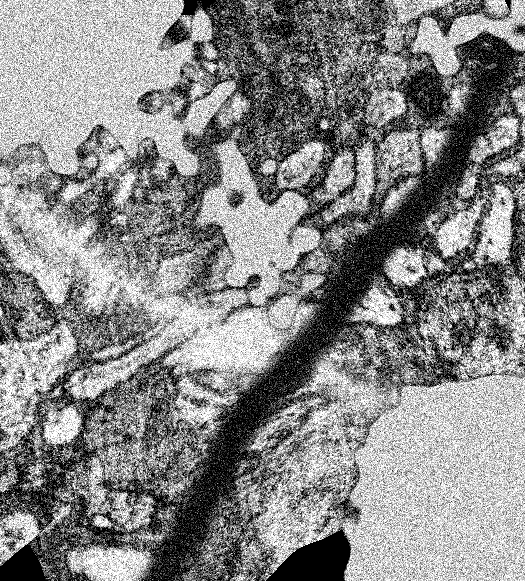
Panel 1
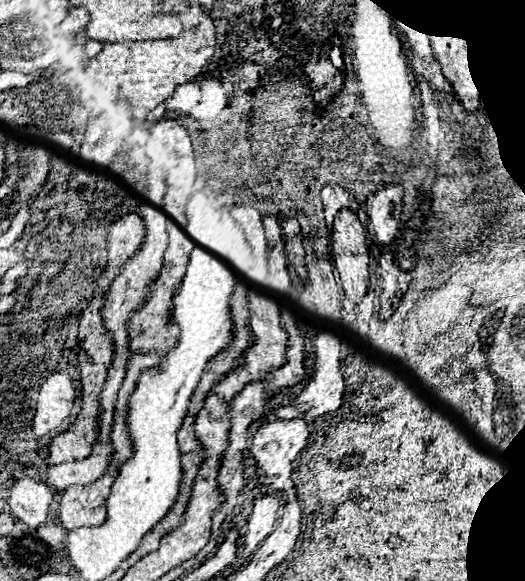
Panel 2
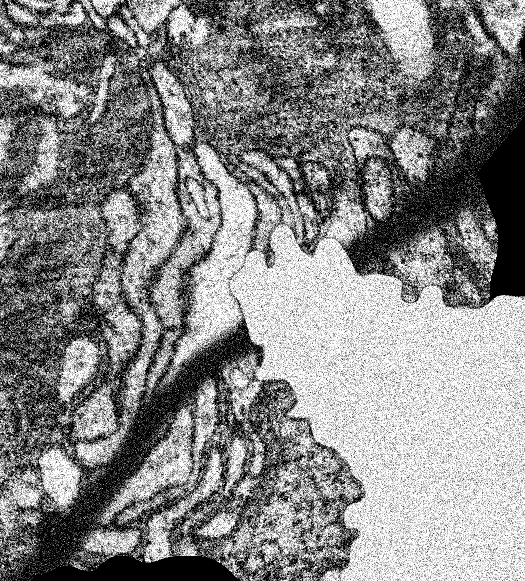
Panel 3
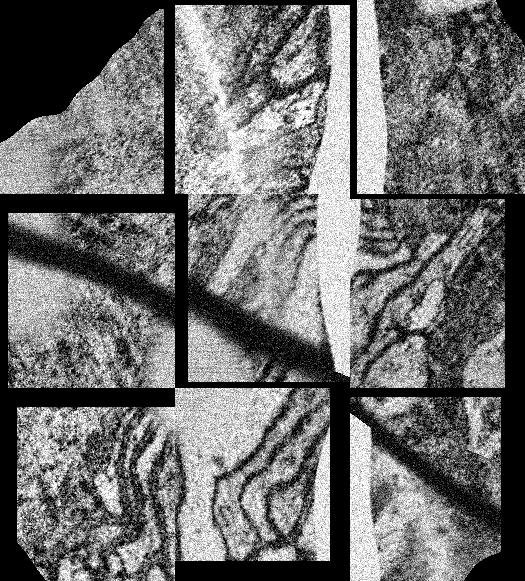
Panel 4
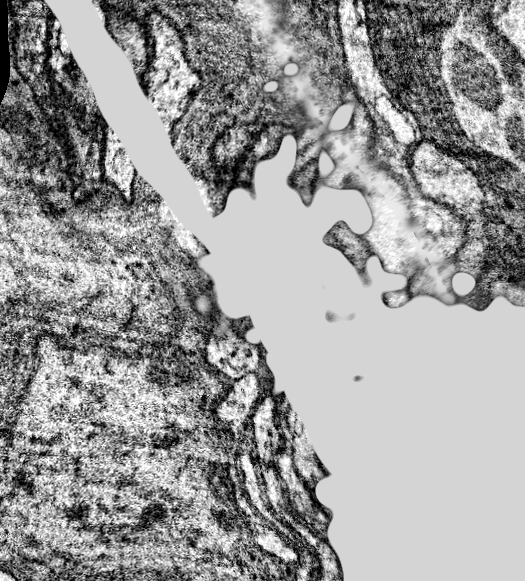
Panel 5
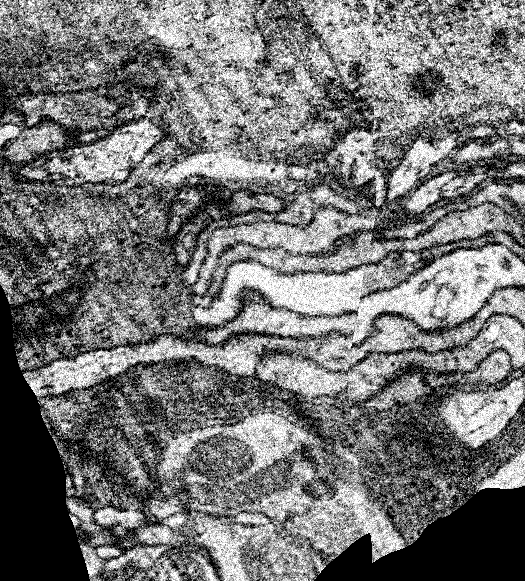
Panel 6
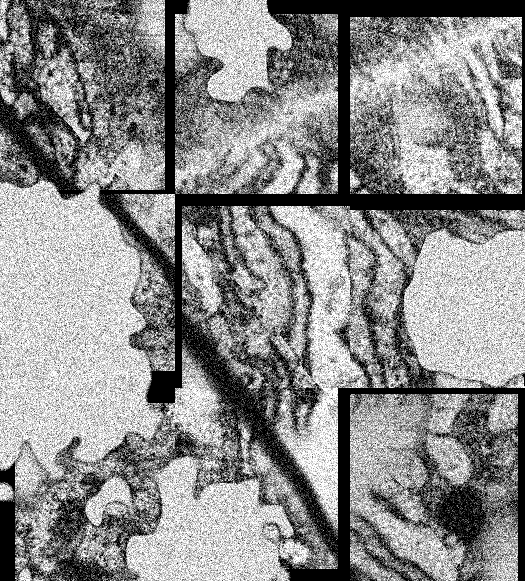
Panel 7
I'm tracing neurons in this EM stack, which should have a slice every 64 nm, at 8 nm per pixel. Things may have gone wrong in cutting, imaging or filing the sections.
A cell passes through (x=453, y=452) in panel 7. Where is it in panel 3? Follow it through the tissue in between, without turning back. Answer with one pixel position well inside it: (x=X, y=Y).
(x=60, y=477)

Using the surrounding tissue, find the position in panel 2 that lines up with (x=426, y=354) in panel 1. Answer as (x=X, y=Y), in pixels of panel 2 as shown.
(x=370, y=413)

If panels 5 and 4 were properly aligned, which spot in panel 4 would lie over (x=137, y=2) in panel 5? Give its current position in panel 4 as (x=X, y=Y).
(x=410, y=17)

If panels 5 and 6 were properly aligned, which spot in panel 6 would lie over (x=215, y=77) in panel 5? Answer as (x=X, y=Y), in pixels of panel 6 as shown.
(x=123, y=194)

